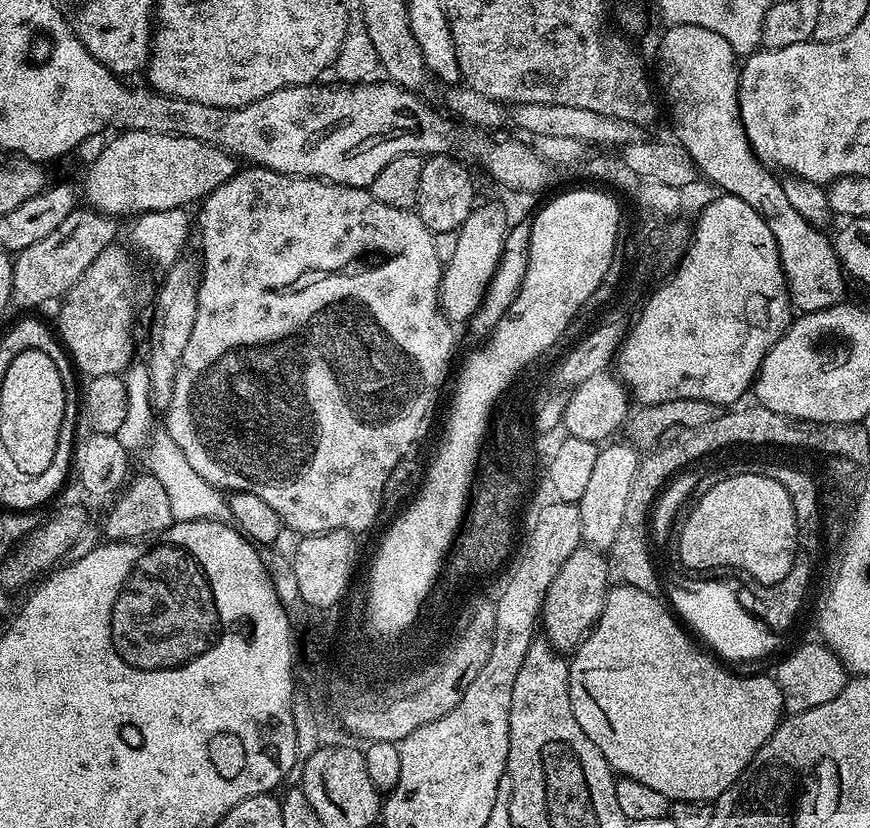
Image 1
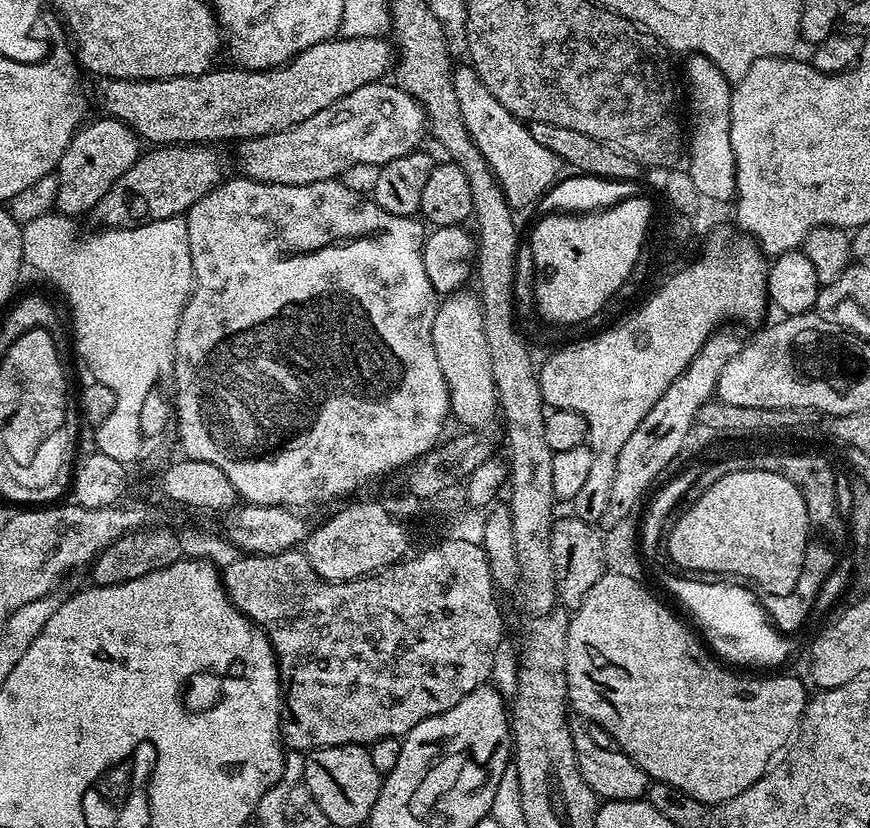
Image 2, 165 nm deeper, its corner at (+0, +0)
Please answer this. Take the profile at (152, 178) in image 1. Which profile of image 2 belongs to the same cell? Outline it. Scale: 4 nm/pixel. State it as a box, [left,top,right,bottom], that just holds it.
[235,82,426,184]

